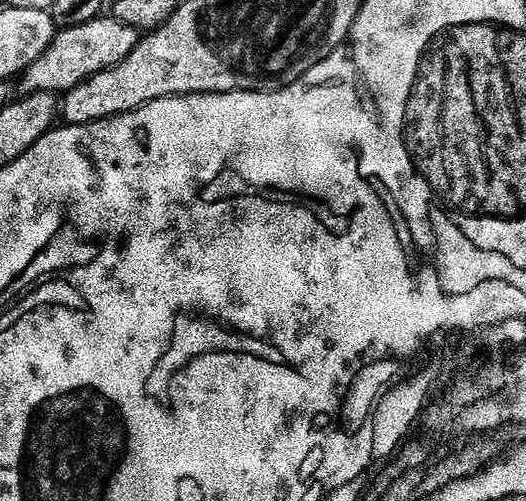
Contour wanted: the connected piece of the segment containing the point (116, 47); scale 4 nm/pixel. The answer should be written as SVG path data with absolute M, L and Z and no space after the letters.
M98 18L83 26L60 29L54 35L51 46L34 62L20 77L19 88L26 97L41 93L64 94L79 86L85 80L90 80L108 68L114 68L133 52L137 45L139 32L117 19Z

